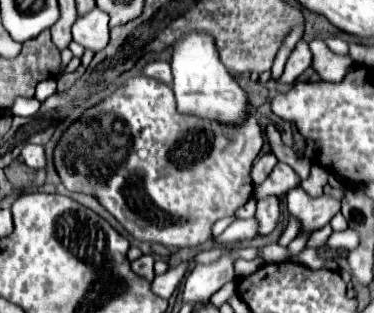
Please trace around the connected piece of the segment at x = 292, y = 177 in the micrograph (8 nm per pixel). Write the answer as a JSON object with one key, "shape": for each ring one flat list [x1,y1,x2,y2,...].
{"shape":[[278,162,274,166,274,170,270,172,270,176,256,188,256,200,262,200,262,198,268,198,268,196,284,196,288,194,294,186,298,186,300,178,298,174,284,162]]}

